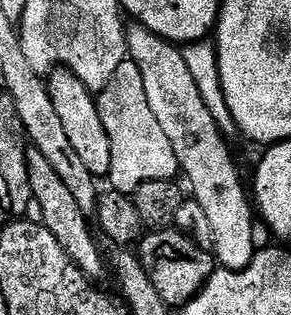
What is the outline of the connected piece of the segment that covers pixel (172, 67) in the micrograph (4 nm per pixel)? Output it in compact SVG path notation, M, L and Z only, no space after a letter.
M136 22L128 25L125 46L128 59L133 60L135 66L139 66L139 74L143 74L147 102L163 134L167 134L171 141L177 167L189 179L188 191L209 219L216 263L227 270L243 270L251 266L251 258L259 250L253 237L255 208L246 181L245 184L241 181L241 172L233 161L230 141L222 136L215 118L211 118L211 110L207 110L199 94L199 86L195 86L187 71L184 51Z

